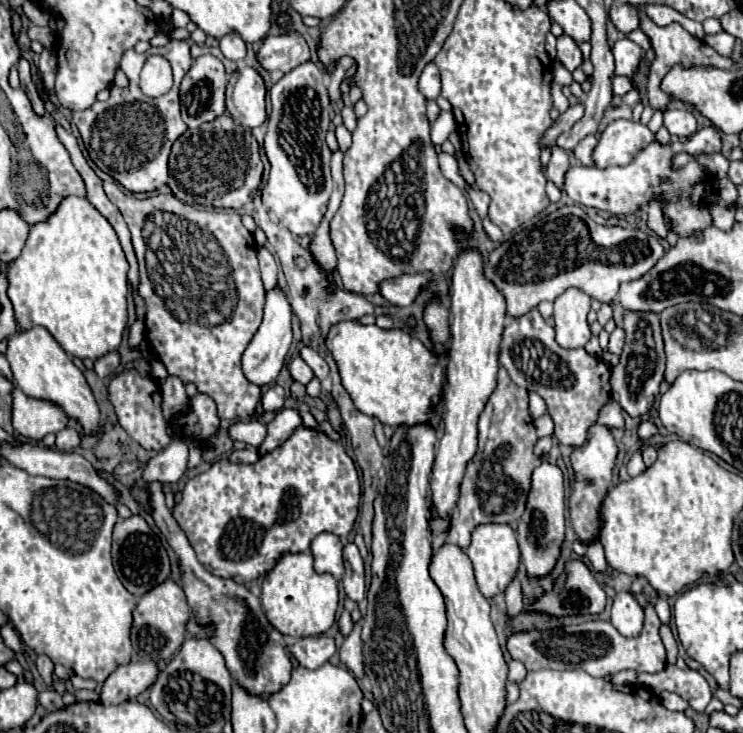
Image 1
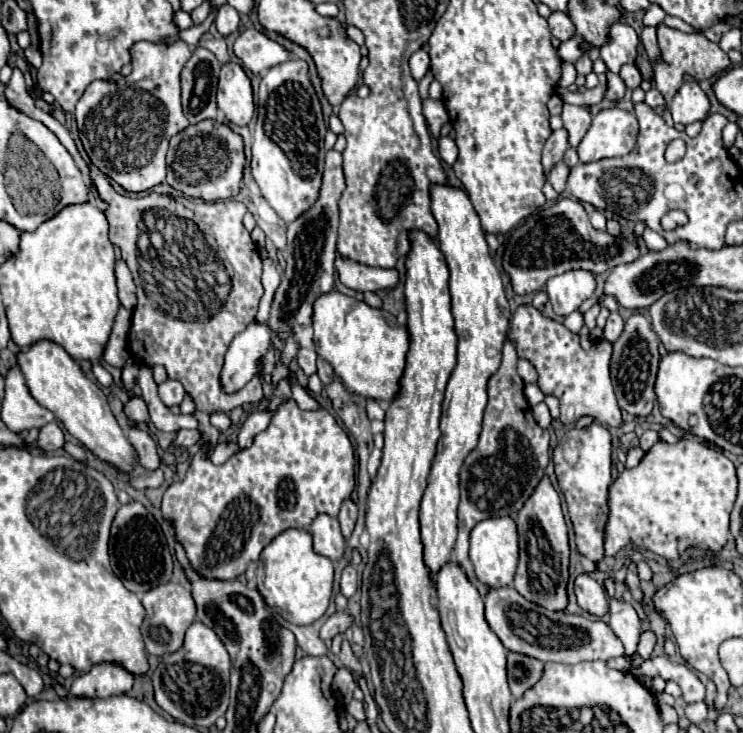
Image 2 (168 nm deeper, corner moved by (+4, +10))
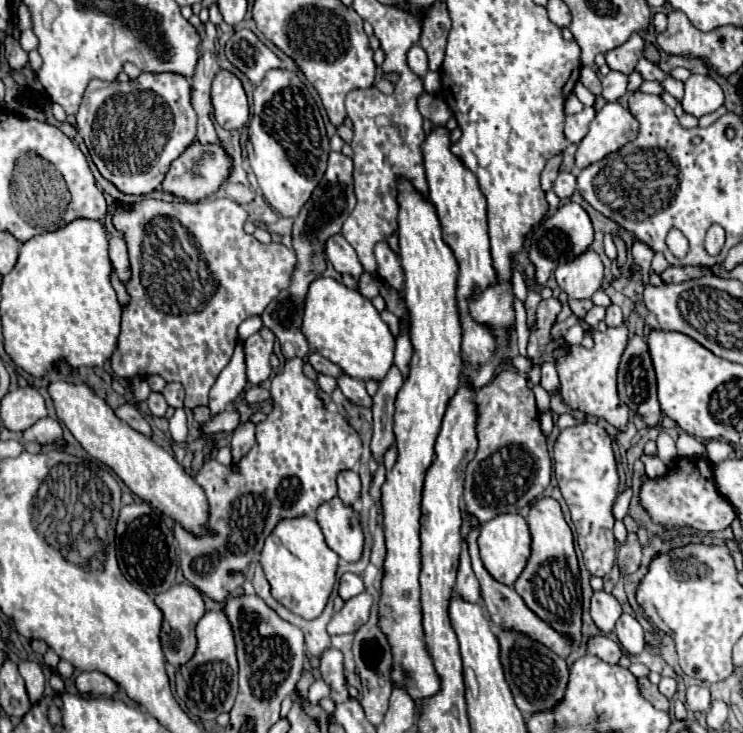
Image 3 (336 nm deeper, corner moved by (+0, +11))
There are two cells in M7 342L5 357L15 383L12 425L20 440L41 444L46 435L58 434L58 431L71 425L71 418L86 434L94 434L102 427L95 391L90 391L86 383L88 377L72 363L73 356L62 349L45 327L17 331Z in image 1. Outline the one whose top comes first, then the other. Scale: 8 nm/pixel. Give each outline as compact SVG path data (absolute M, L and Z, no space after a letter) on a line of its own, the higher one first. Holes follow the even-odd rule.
M42 326L17 331L7 340L6 359L12 370L15 387L28 397L45 399L60 405L66 414L79 424L86 434L94 434L102 427L101 413L95 401L95 391L88 387L88 377L74 363L70 354L58 344Z
M18 387L14 388L12 397L12 425L22 441L41 444L46 435L58 434L71 425L71 417L53 401L28 397Z

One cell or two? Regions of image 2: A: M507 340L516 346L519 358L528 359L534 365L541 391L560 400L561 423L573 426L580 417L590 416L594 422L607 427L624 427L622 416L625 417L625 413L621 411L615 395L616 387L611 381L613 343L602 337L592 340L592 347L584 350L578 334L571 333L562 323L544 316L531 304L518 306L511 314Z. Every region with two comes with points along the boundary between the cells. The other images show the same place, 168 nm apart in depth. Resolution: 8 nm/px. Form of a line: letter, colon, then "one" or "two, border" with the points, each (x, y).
A: one

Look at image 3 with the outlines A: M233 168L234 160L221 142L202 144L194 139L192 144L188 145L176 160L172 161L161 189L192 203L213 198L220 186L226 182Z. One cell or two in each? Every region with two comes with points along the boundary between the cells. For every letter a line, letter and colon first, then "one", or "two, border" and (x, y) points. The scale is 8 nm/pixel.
A: one

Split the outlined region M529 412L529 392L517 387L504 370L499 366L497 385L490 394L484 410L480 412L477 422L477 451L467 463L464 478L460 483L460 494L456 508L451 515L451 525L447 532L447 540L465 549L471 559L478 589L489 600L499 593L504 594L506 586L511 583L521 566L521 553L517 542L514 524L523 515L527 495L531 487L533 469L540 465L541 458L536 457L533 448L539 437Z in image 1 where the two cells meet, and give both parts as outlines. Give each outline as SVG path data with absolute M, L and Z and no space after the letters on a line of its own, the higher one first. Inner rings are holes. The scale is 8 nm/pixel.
M499 366L497 385L477 422L477 451L467 463L460 494L451 515L447 540L462 549L471 543L471 533L480 524L498 522L514 525L523 515L531 487L533 469L540 465L533 448L539 437L529 412L529 392L517 387Z
M491 522L476 526L471 533L470 546L465 552L473 563L477 587L489 601L499 593L504 594L506 586L519 573L519 566L522 565L517 532L511 524Z

